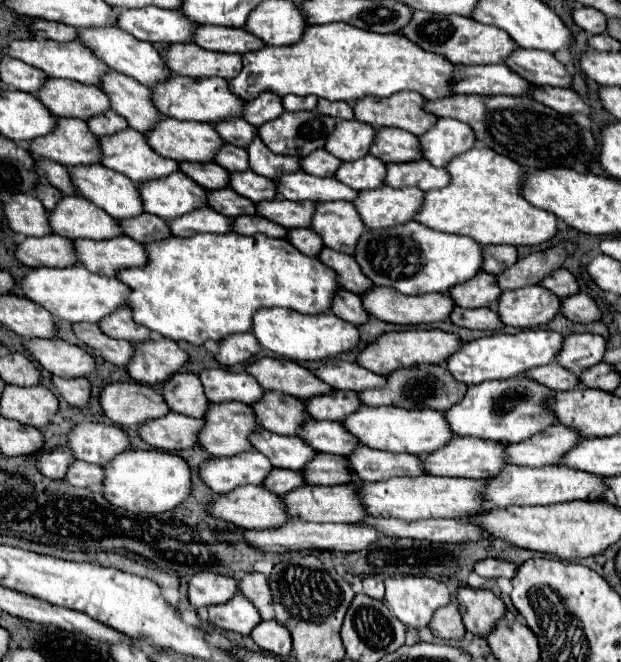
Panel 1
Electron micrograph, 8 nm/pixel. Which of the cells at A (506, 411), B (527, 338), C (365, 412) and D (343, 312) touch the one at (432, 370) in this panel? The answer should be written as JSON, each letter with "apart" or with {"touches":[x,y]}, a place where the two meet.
{"A":{"touches":[457,403]},"B":{"touches":[454,377]},"C":{"touches":[403,407]},"D":"apart"}

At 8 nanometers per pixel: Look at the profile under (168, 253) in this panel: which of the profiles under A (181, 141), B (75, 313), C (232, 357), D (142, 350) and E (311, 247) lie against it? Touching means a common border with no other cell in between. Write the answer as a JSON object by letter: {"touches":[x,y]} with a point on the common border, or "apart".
{"A":"apart","B":{"touches":[126,286]},"C":{"touches":[233,334]},"D":{"touches":[161,335]},"E":{"touches":[298,249]}}

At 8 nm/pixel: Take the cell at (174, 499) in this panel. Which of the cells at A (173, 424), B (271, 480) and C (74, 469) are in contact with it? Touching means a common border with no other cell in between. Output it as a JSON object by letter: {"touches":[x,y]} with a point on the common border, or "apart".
{"A":{"touches":[164,450]},"B":"apart","C":{"touches":[102,477]}}

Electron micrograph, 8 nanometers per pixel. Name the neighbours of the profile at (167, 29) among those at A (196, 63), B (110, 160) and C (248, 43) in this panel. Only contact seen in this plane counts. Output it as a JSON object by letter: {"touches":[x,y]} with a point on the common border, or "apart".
{"A":{"touches":[177,42]},"B":"apart","C":{"touches":[192,33]}}

